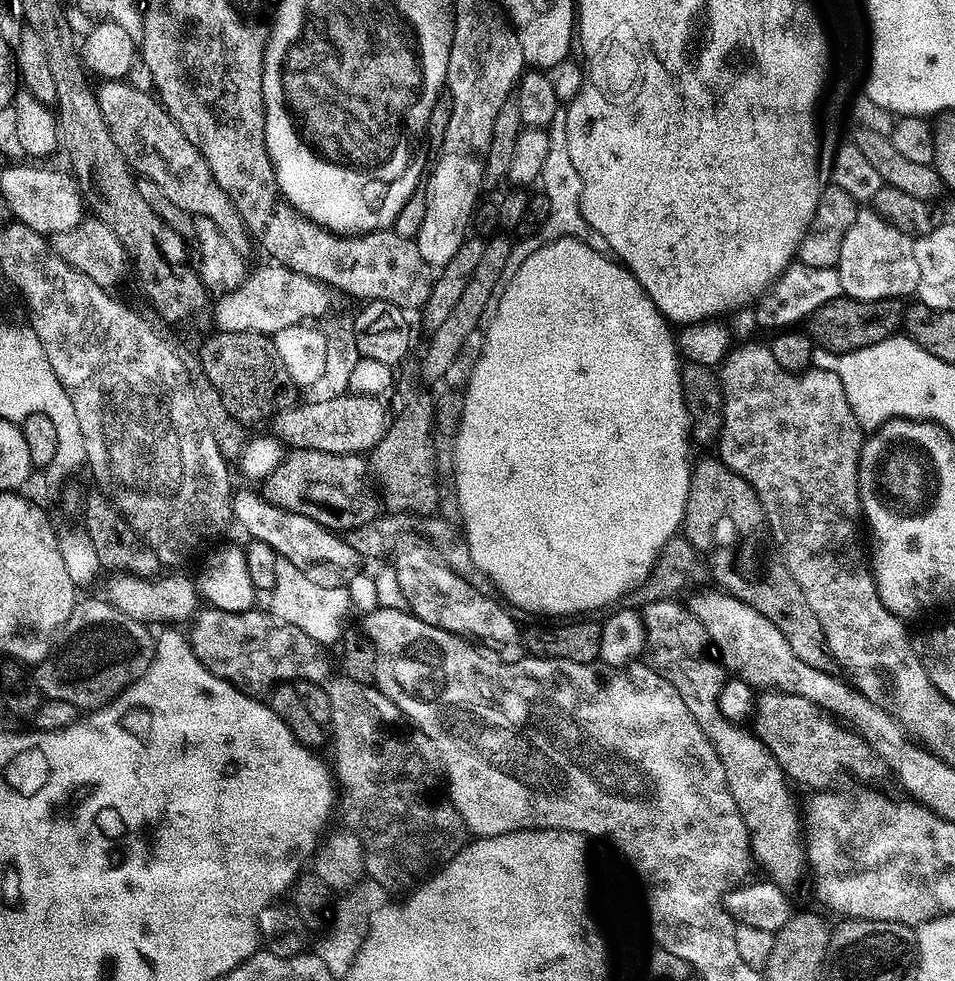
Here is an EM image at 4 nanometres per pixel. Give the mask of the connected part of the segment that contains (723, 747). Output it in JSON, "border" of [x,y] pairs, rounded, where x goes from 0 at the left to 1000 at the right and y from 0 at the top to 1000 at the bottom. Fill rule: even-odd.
{"border":[[[707,611],[699,612],[689,612],[685,615],[677,616],[673,619],[672,629],[674,631],[674,641],[676,646],[676,654],[675,654],[675,666],[676,666],[676,676],[680,681],[685,683],[687,687],[691,690],[696,691],[697,695],[699,695],[703,699],[706,700],[706,703],[710,704],[710,707],[713,708],[714,716],[718,719],[718,724],[721,724],[723,728],[726,729],[727,734],[732,740],[732,743],[735,744],[737,748],[739,748],[739,752],[743,755],[745,759],[748,760],[749,767],[752,769],[754,776],[756,777],[756,785],[760,785],[760,797],[762,798],[762,804],[764,805],[764,809],[769,809],[769,818],[773,822],[773,826],[779,832],[779,837],[781,838],[781,842],[783,843],[783,850],[785,853],[785,860],[788,865],[792,864],[796,867],[796,873],[798,876],[804,880],[804,885],[808,892],[807,894],[817,895],[813,893],[834,893],[838,889],[838,877],[840,881],[840,876],[842,873],[842,869],[840,865],[840,852],[838,856],[838,844],[834,838],[834,822],[829,818],[828,811],[825,809],[825,803],[827,804],[826,796],[823,794],[820,785],[815,781],[815,777],[810,772],[802,767],[800,762],[800,758],[797,757],[795,753],[790,748],[786,748],[782,743],[777,744],[772,737],[768,735],[762,735],[754,726],[753,714],[754,714],[754,705],[755,701],[758,698],[759,694],[762,692],[761,686],[757,681],[757,678],[751,672],[741,671],[739,665],[743,659],[743,653],[741,647],[738,644],[738,638],[731,632],[730,628],[726,626],[724,621],[716,617],[714,618],[712,613]]]}

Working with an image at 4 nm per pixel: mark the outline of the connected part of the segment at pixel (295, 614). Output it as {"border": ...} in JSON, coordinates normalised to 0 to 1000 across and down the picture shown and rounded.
{"border":[[[294,571],[289,578],[287,597],[283,604],[285,617],[283,623],[295,634],[304,634],[304,638],[312,638],[329,654],[340,659],[351,657],[356,651],[357,644],[362,639],[360,633],[360,618],[362,620],[362,603],[360,599],[342,599],[333,597],[333,593],[325,593],[312,577],[303,571]]]}

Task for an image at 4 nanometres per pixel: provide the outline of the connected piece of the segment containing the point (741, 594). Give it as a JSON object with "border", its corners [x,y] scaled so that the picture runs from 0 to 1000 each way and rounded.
{"border":[[[753,467],[735,469],[725,477],[714,545],[721,556],[725,554],[741,569],[746,585],[755,595],[753,598],[769,610],[790,618],[794,626],[806,630],[806,634],[819,642],[819,650],[827,654],[827,663],[831,663],[840,675],[870,689],[881,688],[880,676],[869,667],[857,626],[852,626],[848,614],[844,614],[840,597],[831,593],[809,556],[804,529],[794,512],[792,501]]]}

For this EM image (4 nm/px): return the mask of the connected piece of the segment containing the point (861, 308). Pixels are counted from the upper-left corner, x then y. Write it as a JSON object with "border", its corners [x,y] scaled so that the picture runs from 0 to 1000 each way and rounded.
{"border":[[[880,301],[875,306],[865,308],[845,327],[844,334],[851,348],[867,359],[876,361],[903,357],[919,349],[930,347],[947,334],[949,310],[946,305],[936,306],[892,306]]]}

